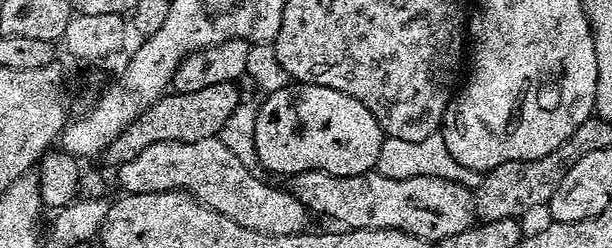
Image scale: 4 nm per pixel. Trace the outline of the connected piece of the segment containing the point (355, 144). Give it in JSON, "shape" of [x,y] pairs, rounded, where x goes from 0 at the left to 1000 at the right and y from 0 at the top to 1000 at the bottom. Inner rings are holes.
{"shape":[[[480,331],[454,367],[438,371],[431,387],[433,419],[420,431],[417,472],[418,653],[428,657],[440,690],[453,706],[477,714],[495,690],[526,690],[549,706],[601,706],[619,649],[619,601],[626,532],[606,472],[606,456],[580,391],[554,375],[528,343]]]}

